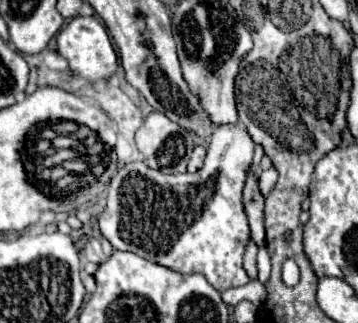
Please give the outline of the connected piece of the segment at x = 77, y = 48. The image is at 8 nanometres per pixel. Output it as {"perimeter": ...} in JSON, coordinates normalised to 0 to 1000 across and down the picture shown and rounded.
{"perimeter":[[[212,50],[212,56],[201,56],[168,93],[168,105],[156,118],[156,142],[162,142],[162,161],[190,186],[190,198],[212,223],[212,235],[229,241],[229,248],[268,254],[268,248],[307,241],[324,223],[330,173],[313,149],[313,130],[307,130],[307,111],[302,111],[291,74],[263,50]]]}

